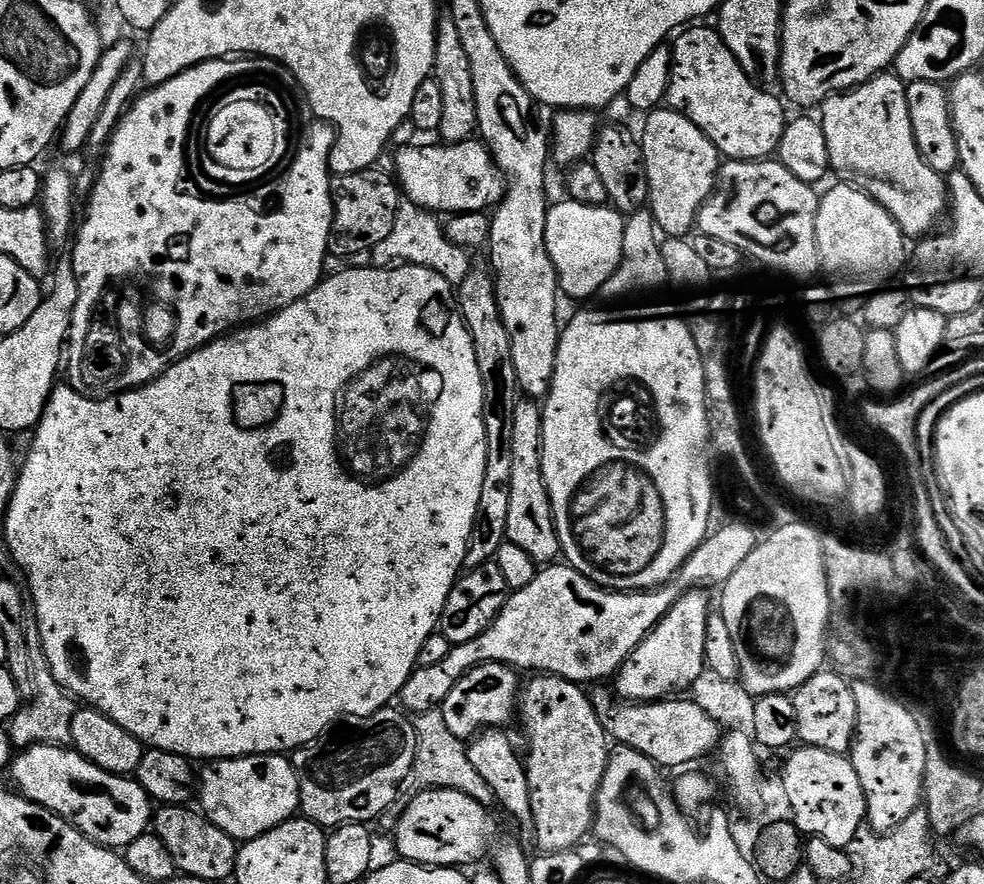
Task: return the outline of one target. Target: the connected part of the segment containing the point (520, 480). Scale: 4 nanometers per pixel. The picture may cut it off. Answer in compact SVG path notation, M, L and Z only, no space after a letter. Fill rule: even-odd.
M532 398L517 399L514 406L514 463L510 473L510 515L506 517L506 534L507 543L526 550L526 554L530 554L530 558L534 558L537 565L548 566L561 555L561 550L550 494L546 490L542 474L540 451L543 425L544 413L541 405Z

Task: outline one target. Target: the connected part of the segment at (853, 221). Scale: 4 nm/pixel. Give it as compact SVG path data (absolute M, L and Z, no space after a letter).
M848 182L836 184L820 196L816 237L820 266L836 279L836 292L844 300L867 297L885 283L887 276L906 264L906 237L894 218L867 192Z

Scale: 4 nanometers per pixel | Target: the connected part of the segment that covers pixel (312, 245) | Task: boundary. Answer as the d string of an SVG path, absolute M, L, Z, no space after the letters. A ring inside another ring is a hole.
M272 60L272 68L248 68L248 72L228 72L228 76L224 76L224 80L216 80L216 84L212 84L212 88L208 88L208 92L200 92L200 96L196 96L196 104L184 104L184 100L176 100L176 96L168 96L168 88L172 88L172 84L176 84L176 76L170 78L164 84L158 84L147 89L148 93L137 95L135 99L128 105L127 111L118 121L116 128L112 132L110 141L106 145L106 151L103 153L104 165L100 168L100 176L95 177L92 185L92 191L87 197L88 213L84 216L84 221L79 221L78 231L75 233L74 241L76 245L70 249L72 257L72 268L76 271L76 281L80 283L80 293L78 294L78 306L72 315L72 331L68 333L66 341L66 352L70 357L80 356L76 360L76 372L80 376L88 376L88 380L97 388L101 397L107 398L115 396L122 392L127 392L129 388L140 388L144 384L149 384L152 380L165 372L169 366L180 360L184 356L188 356L194 349L200 348L203 344L210 344L213 340L241 327L249 322L259 321L261 318L267 318L277 312L283 310L286 306L290 306L295 300L301 300L306 294L310 294L310 290L314 290L320 283L326 272L326 257L329 255L328 239L332 233L332 181L333 177L328 170L328 159L332 153L334 143L334 132L329 125L314 114L314 110L308 105L308 100L304 96L300 83L297 80L288 80L291 70L284 64L279 64L276 60ZM108 320L116 327L116 336L120 339L120 352L124 355L124 365L121 368L108 368Z

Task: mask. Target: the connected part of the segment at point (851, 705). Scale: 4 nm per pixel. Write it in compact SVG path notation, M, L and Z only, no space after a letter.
M821 670L816 672L808 681L795 690L794 710L797 712L797 734L801 745L844 754L851 749L852 739L856 737L858 706L854 702L852 684L839 671L831 671Z

